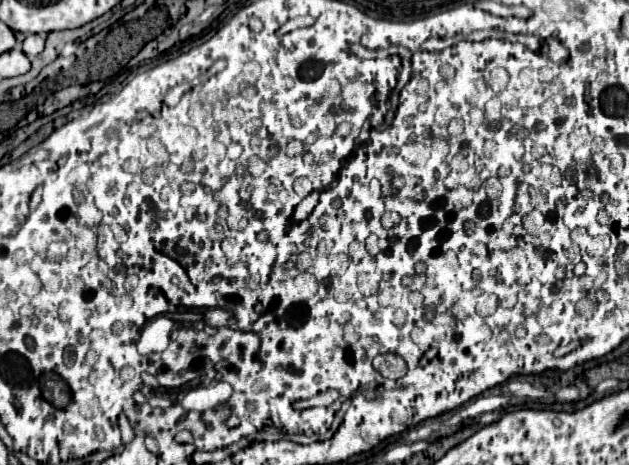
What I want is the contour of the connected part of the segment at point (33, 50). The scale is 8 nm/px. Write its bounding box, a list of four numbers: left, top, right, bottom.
[22,33,46,59]

